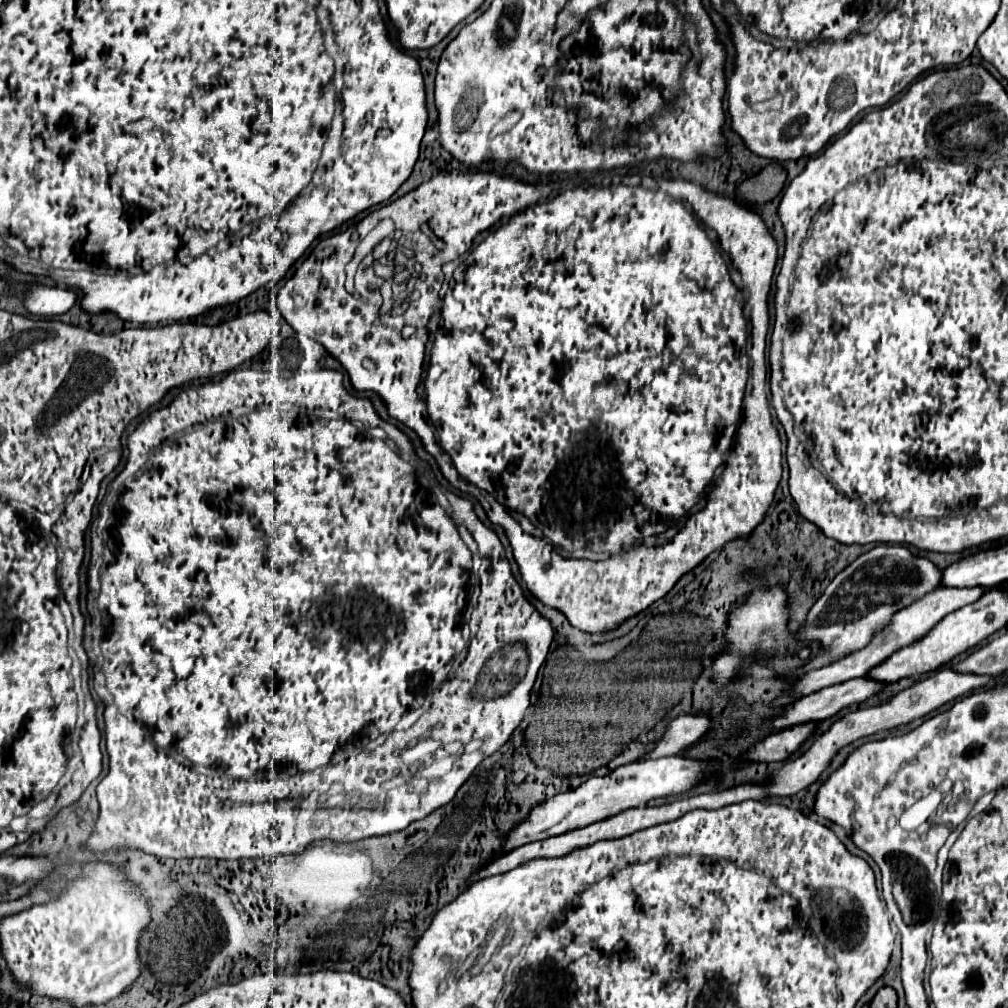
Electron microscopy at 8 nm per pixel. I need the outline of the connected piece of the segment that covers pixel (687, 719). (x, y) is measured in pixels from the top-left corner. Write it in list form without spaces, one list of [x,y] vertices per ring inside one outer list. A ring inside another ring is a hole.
[[[681,714],[679,718],[675,718],[669,724],[667,734],[663,736],[663,740],[645,758],[661,758],[661,756],[679,754],[681,748],[699,740],[707,732],[707,726],[709,726],[709,722],[703,714]]]

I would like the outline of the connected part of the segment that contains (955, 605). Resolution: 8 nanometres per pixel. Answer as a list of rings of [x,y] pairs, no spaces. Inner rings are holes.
[[[975,586],[975,588],[939,588],[939,590],[923,596],[921,600],[915,600],[915,604],[909,604],[907,608],[897,612],[893,616],[891,624],[881,634],[877,634],[865,648],[861,648],[859,652],[853,652],[853,654],[829,664],[829,666],[807,672],[803,678],[799,678],[795,682],[793,696],[791,698],[779,698],[775,704],[787,704],[789,700],[813,694],[813,692],[817,692],[817,690],[821,690],[825,686],[833,686],[833,684],[839,684],[839,682],[845,682],[845,680],[851,680],[851,678],[867,676],[879,662],[887,660],[887,656],[891,656],[891,652],[897,652],[899,648],[905,648],[907,644],[913,644],[915,640],[921,640],[939,620],[943,620],[943,616],[947,616],[947,614],[951,614],[951,612],[955,612],[955,610],[967,606],[967,604],[973,604],[975,600],[979,600],[981,594],[983,594],[983,586]]]

